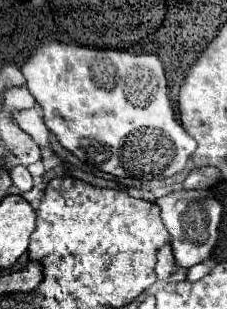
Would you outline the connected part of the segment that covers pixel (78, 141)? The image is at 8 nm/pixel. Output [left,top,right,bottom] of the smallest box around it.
[21,41,197,179]

